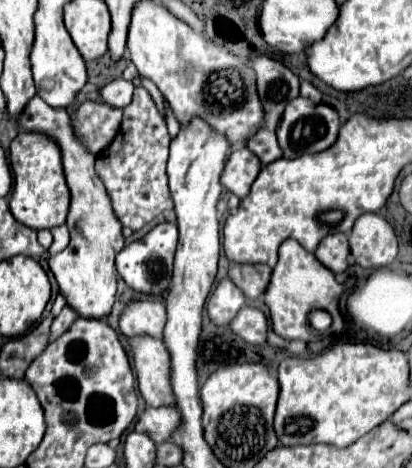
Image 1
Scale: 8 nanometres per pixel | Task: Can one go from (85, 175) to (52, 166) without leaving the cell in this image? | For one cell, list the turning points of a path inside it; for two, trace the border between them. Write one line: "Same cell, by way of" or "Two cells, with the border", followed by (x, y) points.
Two cells, with the border (21, 130), (29, 131), (30, 133), (43, 133), (53, 138), (53, 141), (58, 142), (61, 149), (66, 181), (71, 191), (71, 203), (66, 224)

